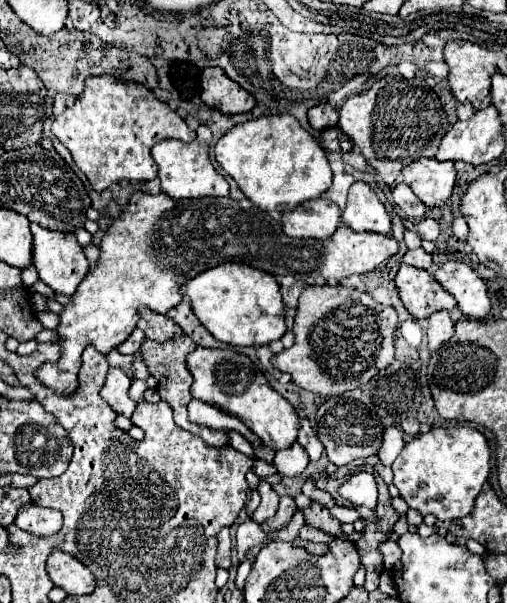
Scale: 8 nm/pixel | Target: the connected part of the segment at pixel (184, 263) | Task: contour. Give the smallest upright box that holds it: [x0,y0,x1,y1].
[36,191,400,397]

